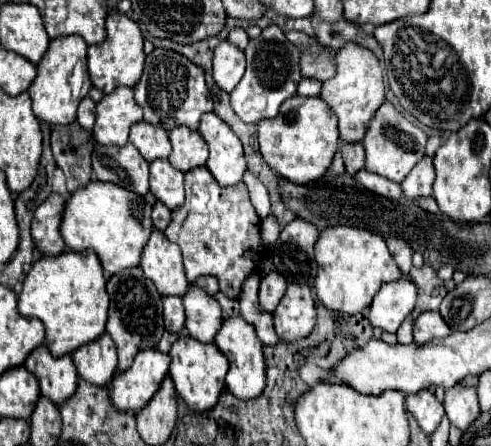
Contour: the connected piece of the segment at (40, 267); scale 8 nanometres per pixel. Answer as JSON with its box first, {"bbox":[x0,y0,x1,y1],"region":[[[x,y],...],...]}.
{"bbox":[19,250,109,356],"region":[[[93,250],[63,252],[59,256],[39,258],[31,272],[23,280],[23,292],[19,294],[19,312],[23,316],[35,316],[45,324],[47,346],[53,356],[65,356],[79,346],[93,342],[105,332],[109,296],[105,290],[105,274],[101,260]]]}

